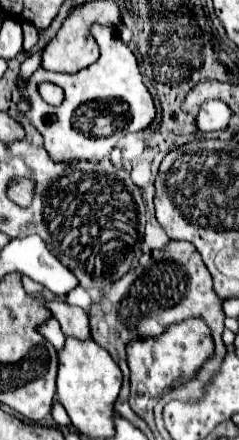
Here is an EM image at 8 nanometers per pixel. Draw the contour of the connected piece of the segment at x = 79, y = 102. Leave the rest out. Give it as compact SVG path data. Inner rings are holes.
M96 23L90 27L90 35L100 47L100 59L94 65L84 67L74 75L52 73L40 67L26 81L18 77L16 83L20 95L30 105L32 125L42 133L44 147L56 161L100 161L116 145L116 133L146 129L156 117L154 95L142 79L136 55L130 51L128 45L122 43L118 31ZM42 81L56 83L64 89L66 97L62 105L52 107L40 99L36 87Z

